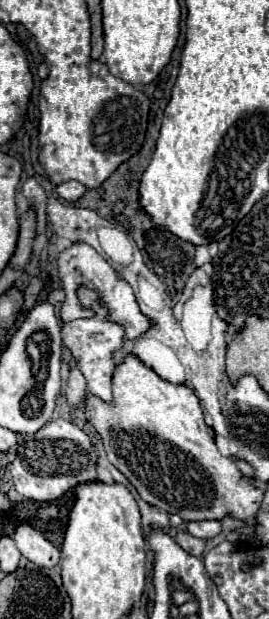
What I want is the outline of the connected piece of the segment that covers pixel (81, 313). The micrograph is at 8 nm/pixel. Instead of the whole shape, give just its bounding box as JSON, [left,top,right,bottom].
[59,241,151,339]

